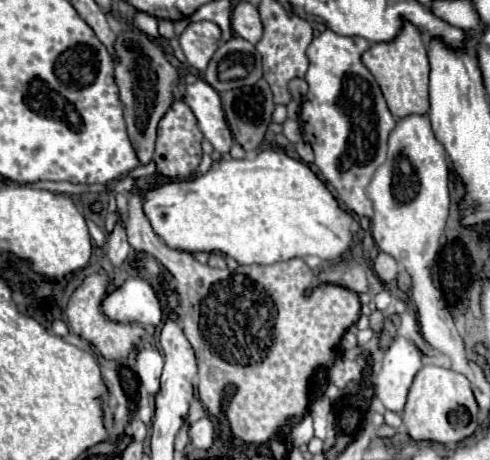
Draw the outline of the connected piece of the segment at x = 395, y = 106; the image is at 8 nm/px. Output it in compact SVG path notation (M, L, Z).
M405 24L393 42L373 44L363 54L363 64L375 76L395 118L405 118L411 114L425 116L429 112L429 58L425 42L413 24Z

